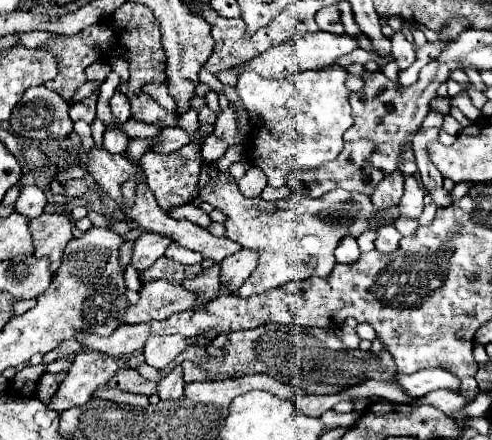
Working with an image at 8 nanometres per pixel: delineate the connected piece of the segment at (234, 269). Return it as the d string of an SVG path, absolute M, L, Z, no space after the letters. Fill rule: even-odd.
M241 249L237 255L231 255L229 259L223 259L219 263L219 281L225 289L237 291L247 277L257 267L257 253L249 249Z

